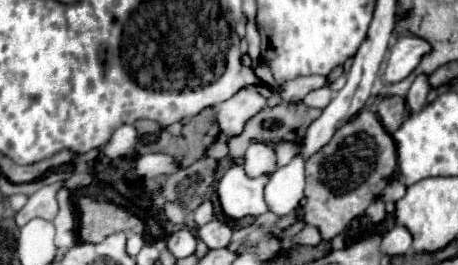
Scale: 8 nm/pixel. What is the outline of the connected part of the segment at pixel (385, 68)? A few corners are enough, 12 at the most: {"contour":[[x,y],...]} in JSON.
{"contour":[[398,36],[382,64],[386,84],[404,80],[430,52],[416,36]]}

